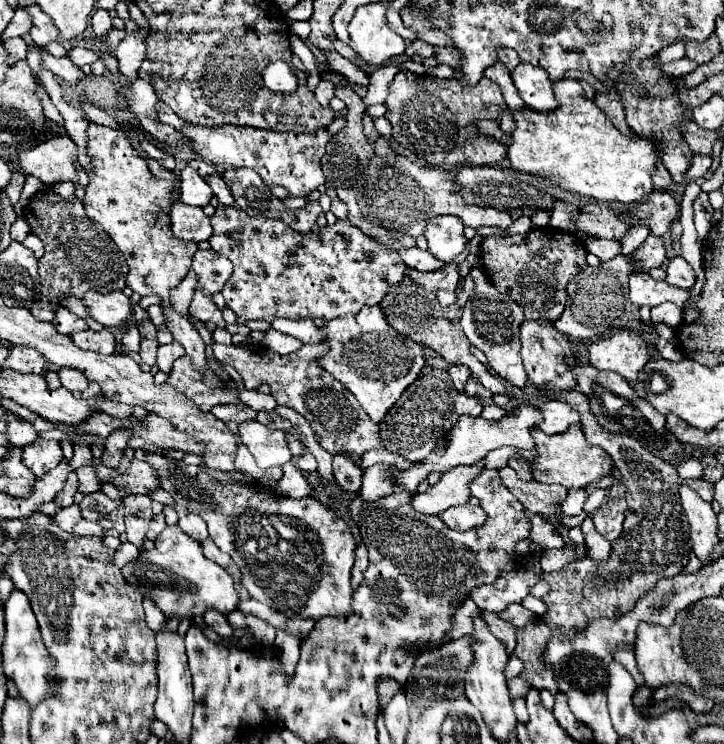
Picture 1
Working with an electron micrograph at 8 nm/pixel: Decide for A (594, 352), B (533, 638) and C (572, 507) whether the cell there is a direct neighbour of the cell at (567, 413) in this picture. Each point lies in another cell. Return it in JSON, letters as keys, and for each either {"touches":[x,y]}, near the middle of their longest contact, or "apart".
{"A":"apart","B":{"touches":[571,404]},"C":"apart"}

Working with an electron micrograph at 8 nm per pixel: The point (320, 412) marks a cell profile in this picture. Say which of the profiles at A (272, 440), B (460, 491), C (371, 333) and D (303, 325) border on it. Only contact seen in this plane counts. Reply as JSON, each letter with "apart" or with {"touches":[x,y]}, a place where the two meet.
{"A":"apart","B":"apart","C":{"touches":[343,384]},"D":{"touches":[315,343]}}

